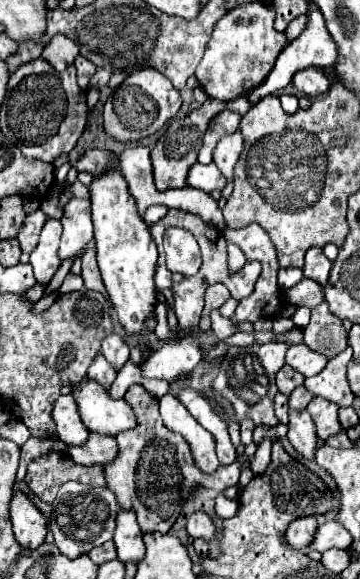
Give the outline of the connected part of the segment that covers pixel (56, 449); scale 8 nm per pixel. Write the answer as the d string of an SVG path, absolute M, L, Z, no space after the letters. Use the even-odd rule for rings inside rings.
M34 437L28 439L28 443L22 447L22 455L20 455L20 465L16 474L16 480L21 481L26 475L26 467L30 461L48 455L48 453L68 453L68 445L60 439L46 439L46 441L36 441Z

